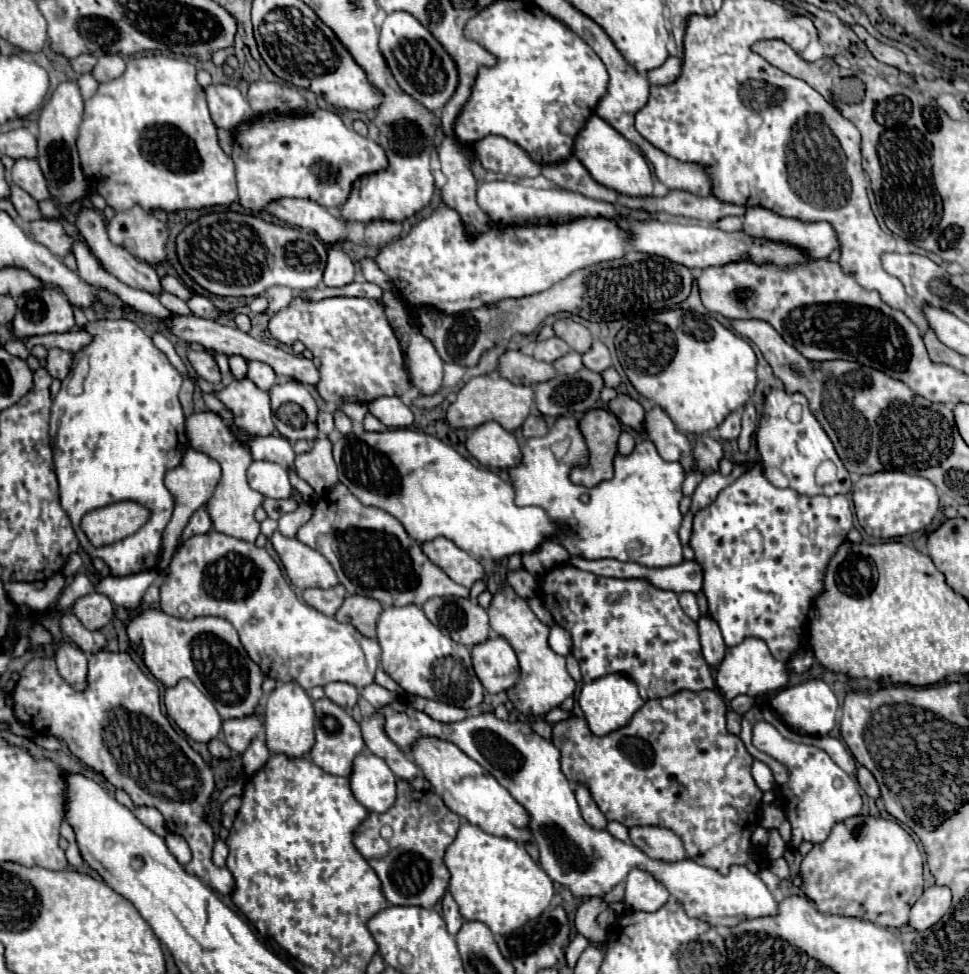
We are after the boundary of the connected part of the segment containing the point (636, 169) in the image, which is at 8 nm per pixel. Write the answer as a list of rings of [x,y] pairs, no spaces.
[[[592,114],[584,130],[576,136],[574,156],[586,166],[586,170],[592,174],[596,182],[626,196],[652,196],[652,172],[648,168],[646,158],[632,142],[628,142],[622,134],[618,134],[598,114]]]

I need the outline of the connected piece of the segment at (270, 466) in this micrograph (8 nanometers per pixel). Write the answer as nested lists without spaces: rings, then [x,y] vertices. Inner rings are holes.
[[[256,460],[248,468],[248,484],[266,498],[290,498],[292,494],[286,468],[268,460]]]

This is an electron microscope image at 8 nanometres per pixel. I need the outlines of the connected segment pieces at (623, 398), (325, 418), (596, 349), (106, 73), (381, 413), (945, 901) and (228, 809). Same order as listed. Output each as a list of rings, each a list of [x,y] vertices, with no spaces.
[[[618,394],[614,400],[608,402],[608,408],[620,418],[620,422],[632,426],[634,430],[642,432],[642,420],[644,420],[644,408],[632,400],[626,394]]]
[[[320,410],[318,412],[318,420],[316,420],[316,424],[318,424],[318,430],[320,430],[320,434],[330,434],[330,430],[334,430],[332,428],[332,414],[330,412],[324,412],[324,410]]]
[[[594,340],[592,348],[582,354],[582,362],[586,368],[590,368],[594,372],[602,372],[610,366],[610,352],[600,340]]]
[[[106,54],[106,56],[98,58],[98,64],[92,74],[98,82],[108,82],[108,80],[114,80],[116,76],[120,76],[124,72],[124,68],[126,68],[126,62],[122,56]]]
[[[382,396],[368,404],[368,410],[388,428],[408,428],[414,420],[410,408],[396,396]]]
[[[930,886],[910,910],[910,926],[916,930],[928,930],[950,908],[950,890],[946,886]]]
[[[232,796],[230,800],[224,802],[224,806],[222,806],[222,824],[224,824],[224,828],[232,828],[238,810],[240,810],[240,796]]]

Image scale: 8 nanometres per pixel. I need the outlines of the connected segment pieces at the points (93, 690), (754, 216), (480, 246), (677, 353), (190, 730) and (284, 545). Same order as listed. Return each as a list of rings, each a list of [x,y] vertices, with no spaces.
[[[98,652],[90,656],[90,674],[88,686],[84,690],[72,688],[56,670],[54,658],[32,658],[20,672],[20,680],[12,690],[14,700],[14,716],[22,724],[32,724],[36,732],[46,736],[54,736],[66,744],[66,748],[80,758],[86,766],[100,772],[112,786],[128,792],[136,808],[150,806],[160,810],[166,820],[166,828],[170,834],[182,836],[190,850],[192,860],[186,866],[188,874],[198,876],[204,884],[208,884],[218,894],[230,894],[234,890],[234,878],[228,868],[216,868],[212,862],[214,848],[214,832],[206,822],[206,806],[210,802],[214,790],[214,774],[210,766],[202,760],[202,756],[190,748],[186,738],[178,734],[170,720],[160,710],[160,692],[158,686],[134,664],[132,656],[126,652]]]
[[[748,208],[744,214],[744,232],[752,234],[752,236],[762,236],[762,238],[770,238],[770,240],[782,240],[782,242],[790,242],[794,246],[804,248],[812,258],[820,260],[826,258],[832,250],[838,248],[838,236],[834,232],[834,228],[828,222],[802,222],[798,218],[784,218],[772,210],[766,208]]]
[[[448,206],[434,210],[428,218],[418,222],[406,238],[398,238],[384,246],[376,257],[378,267],[392,280],[400,295],[409,299],[412,308],[434,307],[444,314],[458,314],[464,310],[474,310],[480,306],[496,304],[504,298],[524,298],[552,284],[560,282],[568,274],[622,258],[630,248],[632,234],[624,230],[616,220],[608,218],[580,218],[566,224],[546,224],[546,226],[496,226],[476,238],[470,238],[464,230],[460,214]]]
[[[666,310],[650,318],[638,318],[622,326],[616,336],[618,360],[638,390],[640,396],[654,400],[662,410],[668,412],[676,428],[682,432],[704,434],[722,424],[722,420],[732,412],[742,408],[754,394],[756,386],[756,354],[750,344],[724,328],[718,320],[696,314],[690,310]]]
[[[188,678],[180,680],[172,688],[166,688],[164,704],[168,718],[172,718],[192,740],[210,742],[218,736],[222,718],[218,716],[214,704]]]
[[[274,532],[272,544],[286,568],[290,582],[296,588],[328,590],[338,584],[334,568],[318,550],[298,542],[296,538],[284,538],[280,532]]]

